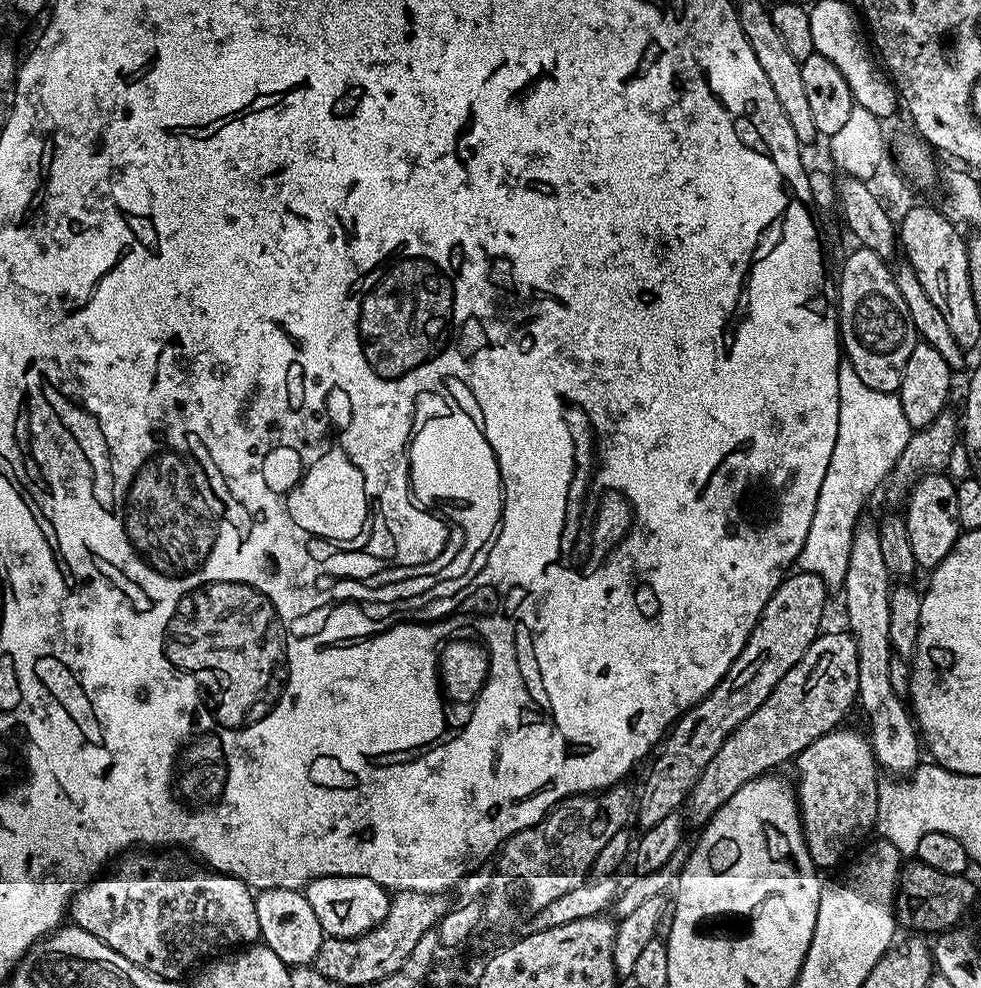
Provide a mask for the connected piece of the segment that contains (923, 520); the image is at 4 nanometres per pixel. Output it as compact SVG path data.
M930 472L916 481L906 496L908 509L902 512L906 522L906 530L910 530L910 547L914 550L914 558L921 569L937 568L950 554L954 542L960 536L960 496L956 493L956 484L944 472Z

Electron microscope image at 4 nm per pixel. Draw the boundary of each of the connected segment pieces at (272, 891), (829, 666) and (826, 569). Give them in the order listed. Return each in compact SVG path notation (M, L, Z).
M261 888L255 893L260 940L289 966L308 966L318 954L325 934L303 891L294 888Z
M821 631L816 641L802 654L786 678L770 690L770 698L726 738L722 750L714 754L710 766L702 770L698 782L686 801L686 820L696 830L703 829L708 819L746 782L767 776L779 764L795 761L806 746L845 723L844 715L858 700L858 650L851 632Z
M846 358L841 359L838 370L838 438L834 442L834 454L830 454L830 466L826 466L826 478L822 478L822 490L818 490L818 506L814 510L814 522L810 522L810 534L800 551L799 567L818 574L829 586L843 585L846 566L850 562L850 546L854 538L854 526L865 515L864 503L880 483L887 481L892 468L898 462L906 442L912 437L913 428L906 422L902 402L895 392L874 390L858 378L858 370Z

